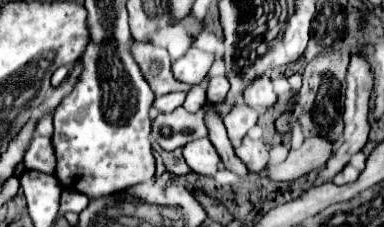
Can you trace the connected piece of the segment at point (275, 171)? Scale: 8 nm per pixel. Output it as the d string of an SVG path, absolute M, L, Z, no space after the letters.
M311 136L303 142L303 146L299 150L291 150L289 156L267 168L267 176L273 182L291 182L297 180L313 170L317 170L319 166L323 166L329 156L333 154L333 142L325 136Z

